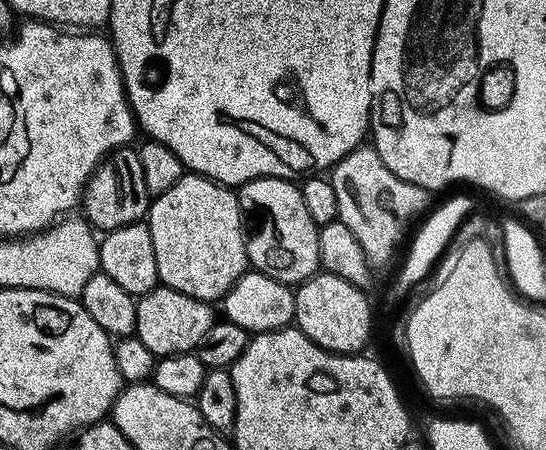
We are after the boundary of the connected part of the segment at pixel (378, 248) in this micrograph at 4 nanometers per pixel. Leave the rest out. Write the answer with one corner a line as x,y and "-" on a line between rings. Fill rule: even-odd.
361,146
346,154
346,158
339,160
331,169
330,179
334,194
338,194
338,218
350,226
354,238
362,242
362,250
373,266
386,263
395,254
396,247
405,243
413,227
412,219
420,215
423,217
430,208
429,189
398,178
398,174
382,162
376,149
371,146

